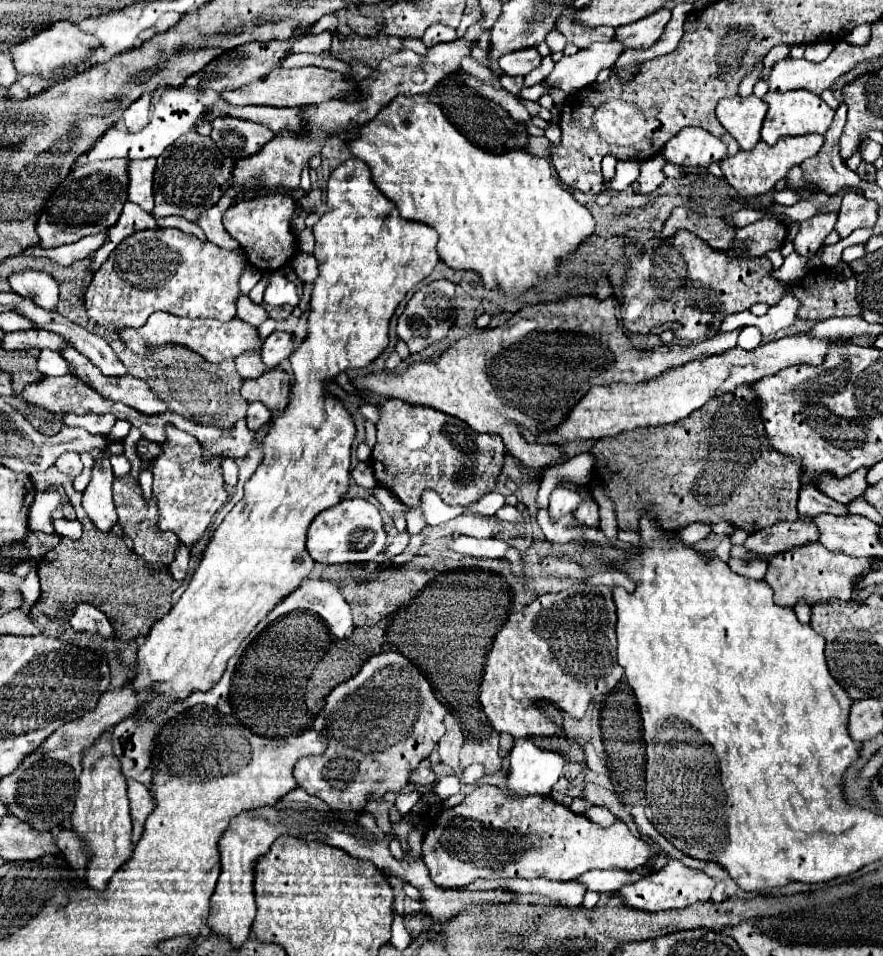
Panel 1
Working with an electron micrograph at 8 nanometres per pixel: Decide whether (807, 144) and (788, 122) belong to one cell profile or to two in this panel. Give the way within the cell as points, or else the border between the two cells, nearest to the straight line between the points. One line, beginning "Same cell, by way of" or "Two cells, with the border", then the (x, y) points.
Two cells, with the border (761, 140), (763, 142), (766, 142), (768, 145), (772, 146), (778, 142), (778, 139), (781, 139), (785, 136), (802, 136), (811, 134), (824, 135)

